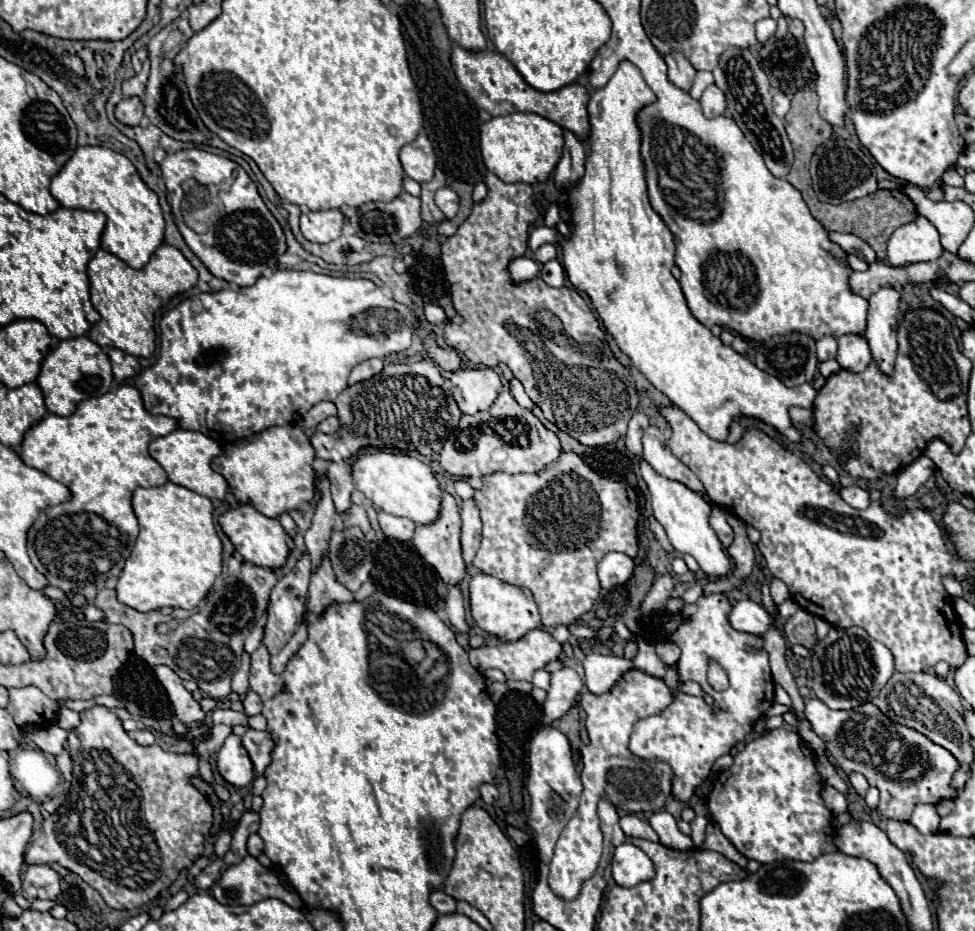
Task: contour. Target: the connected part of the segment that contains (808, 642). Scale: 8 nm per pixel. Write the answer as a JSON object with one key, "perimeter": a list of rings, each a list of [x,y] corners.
{"perimeter":[[[799,609],[783,627],[785,639],[789,645],[803,645],[807,649],[815,647],[817,643],[817,633],[815,633],[815,623],[813,615],[805,609]]]}

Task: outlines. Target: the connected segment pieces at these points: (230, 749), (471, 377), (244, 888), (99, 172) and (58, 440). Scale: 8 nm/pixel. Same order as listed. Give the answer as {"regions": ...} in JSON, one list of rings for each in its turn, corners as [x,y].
{"regions":[[[[229,735],[217,753],[217,769],[221,777],[233,787],[245,787],[253,781],[255,771],[251,759],[241,745],[241,737]]],[[[457,369],[451,383],[451,395],[467,415],[487,411],[501,389],[501,379],[493,369]]],[[[251,855],[239,865],[229,867],[211,887],[211,895],[223,905],[251,905],[267,897],[281,899],[293,909],[301,909],[303,905],[295,891],[287,891],[279,879]]],[[[77,147],[71,159],[61,167],[61,171],[51,179],[51,195],[59,201],[61,207],[101,211],[107,217],[107,225],[101,235],[101,249],[113,253],[133,269],[141,269],[153,251],[163,243],[163,213],[157,201],[157,195],[141,181],[135,165],[121,153],[115,153],[107,147]]],[[[121,385],[101,397],[81,401],[67,417],[47,413],[25,433],[19,449],[21,461],[71,489],[71,499],[63,505],[43,509],[27,533],[27,553],[31,563],[41,575],[45,575],[51,587],[59,587],[65,595],[71,595],[81,591],[87,583],[97,583],[99,579],[105,581],[123,571],[125,559],[129,557],[139,533],[137,517],[131,509],[131,495],[137,487],[157,487],[167,483],[167,473],[149,457],[147,445],[151,439],[167,435],[175,427],[175,419],[147,413],[135,387]]]]}

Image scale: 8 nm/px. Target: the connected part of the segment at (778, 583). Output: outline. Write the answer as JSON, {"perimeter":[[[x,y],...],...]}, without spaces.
{"perimeter":[[[773,579],[771,585],[769,585],[769,589],[771,589],[771,597],[773,597],[773,601],[775,601],[777,605],[783,603],[783,601],[789,597],[789,587],[787,587],[781,579]]]}

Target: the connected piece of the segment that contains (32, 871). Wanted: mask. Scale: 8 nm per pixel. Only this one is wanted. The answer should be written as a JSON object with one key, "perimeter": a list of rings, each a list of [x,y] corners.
{"perimeter":[[[29,865],[25,879],[23,879],[23,897],[27,901],[33,899],[57,899],[61,893],[59,889],[59,875],[49,865]]]}

